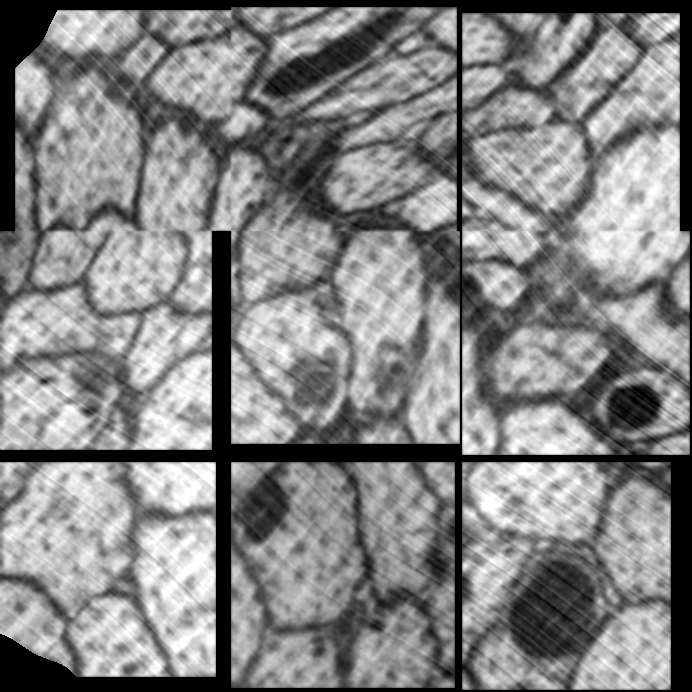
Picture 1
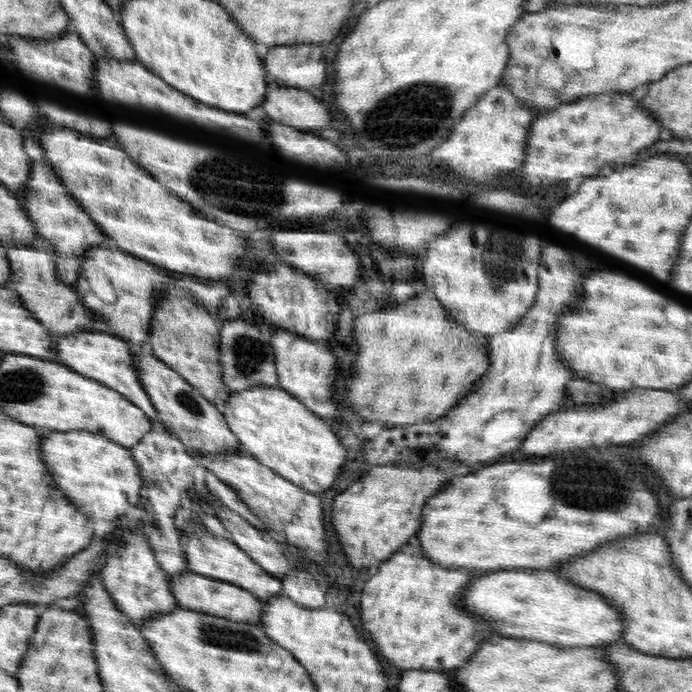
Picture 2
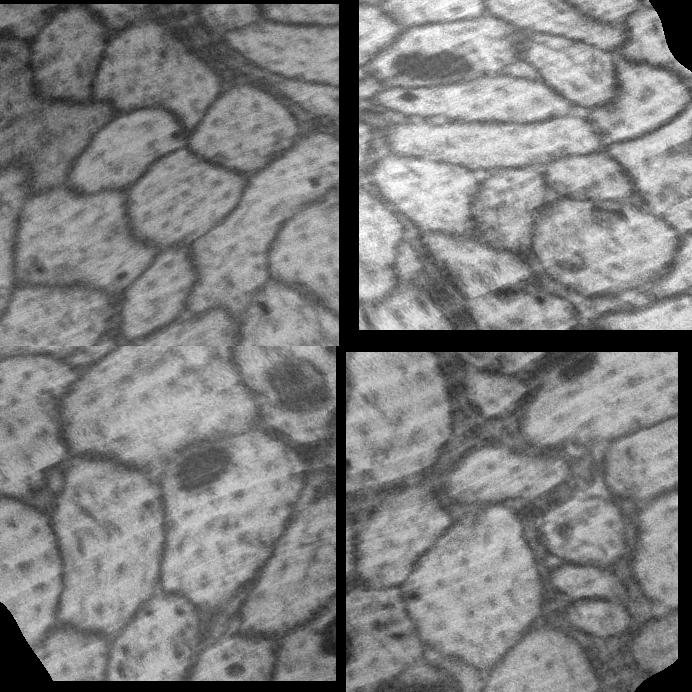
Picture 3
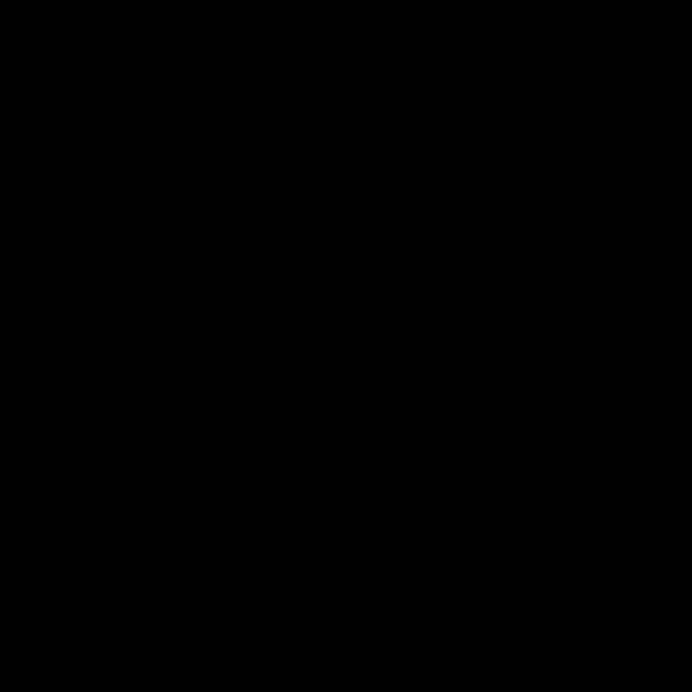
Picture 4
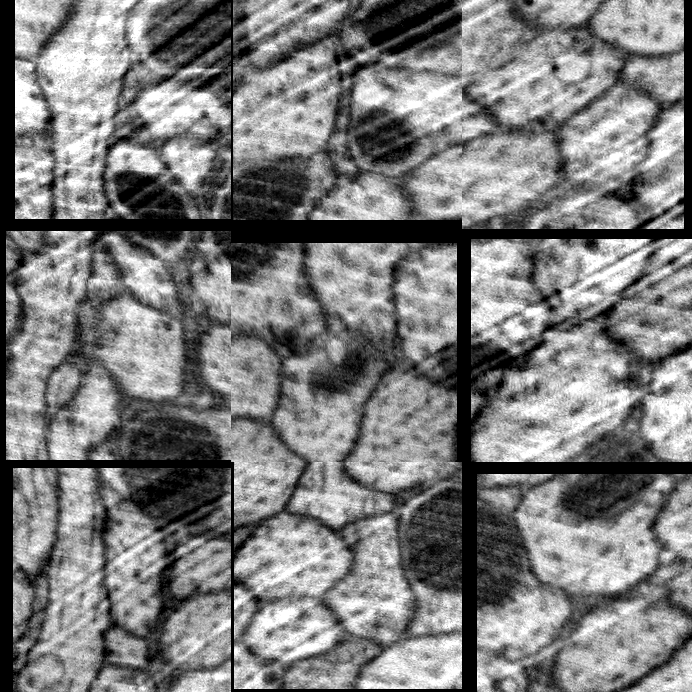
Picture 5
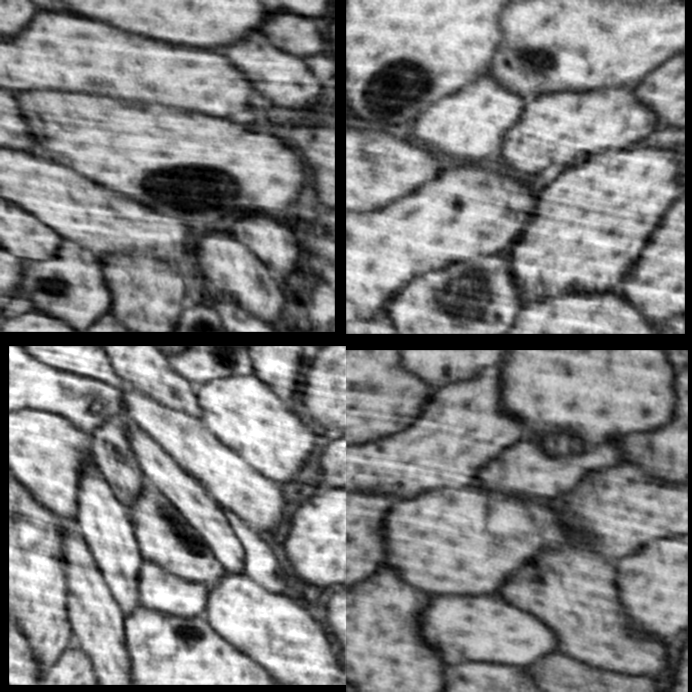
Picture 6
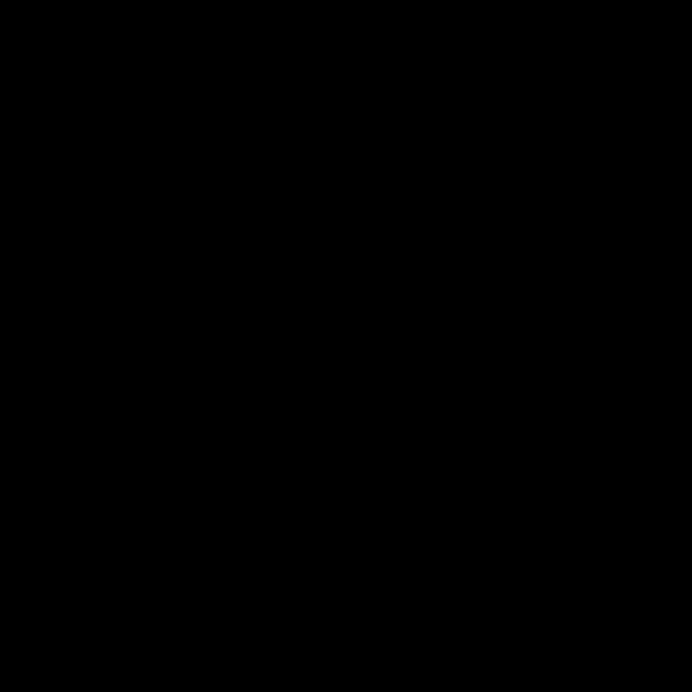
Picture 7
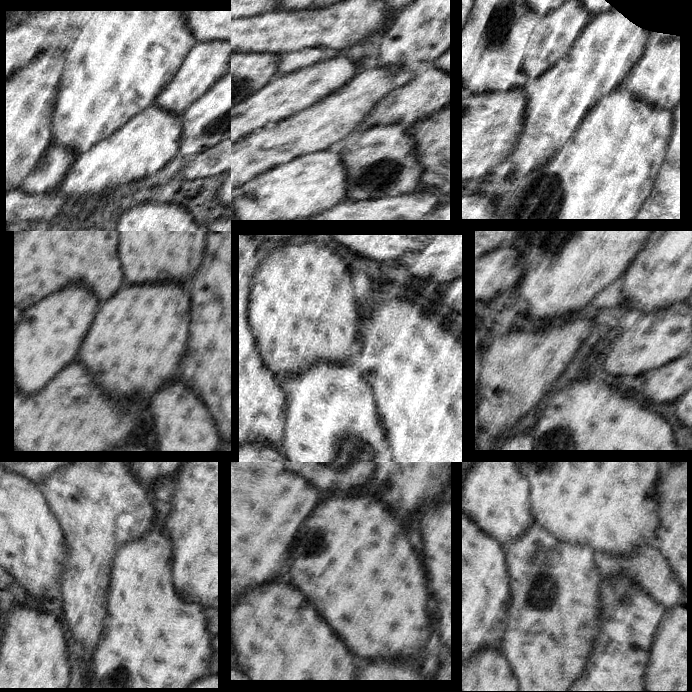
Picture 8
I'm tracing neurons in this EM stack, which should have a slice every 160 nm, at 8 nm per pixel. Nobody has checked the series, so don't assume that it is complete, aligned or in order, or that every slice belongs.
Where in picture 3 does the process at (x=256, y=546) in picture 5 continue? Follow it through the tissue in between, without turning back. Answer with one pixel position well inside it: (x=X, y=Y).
(x=179, y=202)

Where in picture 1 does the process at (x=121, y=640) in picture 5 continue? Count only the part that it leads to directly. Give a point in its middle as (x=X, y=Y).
(x=140, y=62)

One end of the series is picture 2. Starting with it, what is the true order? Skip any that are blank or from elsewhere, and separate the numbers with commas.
2, 6, 8, 3, 1, 5

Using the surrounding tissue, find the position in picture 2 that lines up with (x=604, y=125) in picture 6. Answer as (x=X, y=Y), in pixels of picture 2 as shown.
(x=585, y=152)

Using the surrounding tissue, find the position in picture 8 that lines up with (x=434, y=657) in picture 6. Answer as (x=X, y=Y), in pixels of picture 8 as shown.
(x=28, y=324)

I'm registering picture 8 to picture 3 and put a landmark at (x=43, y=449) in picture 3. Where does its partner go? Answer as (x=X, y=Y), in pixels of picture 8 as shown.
(x=188, y=597)

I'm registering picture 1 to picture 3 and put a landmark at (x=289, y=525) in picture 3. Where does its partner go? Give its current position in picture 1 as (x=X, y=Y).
(x=362, y=539)

